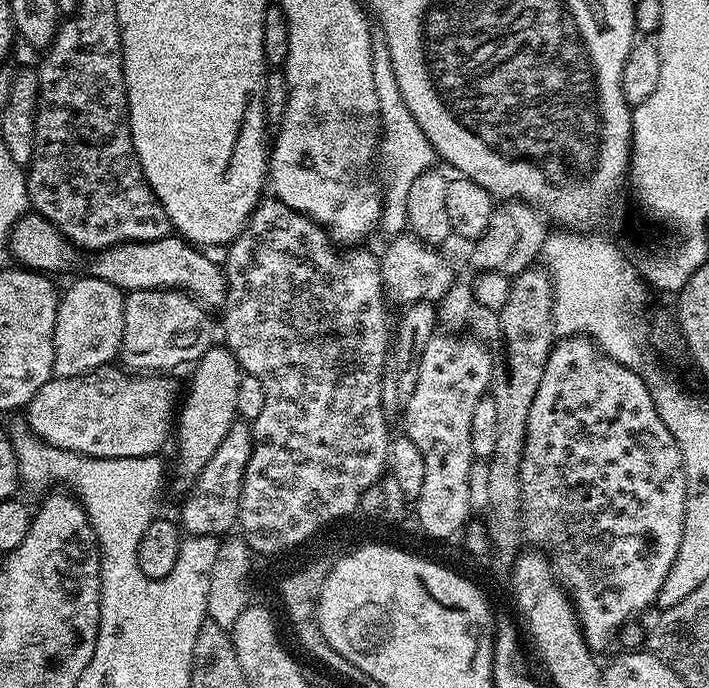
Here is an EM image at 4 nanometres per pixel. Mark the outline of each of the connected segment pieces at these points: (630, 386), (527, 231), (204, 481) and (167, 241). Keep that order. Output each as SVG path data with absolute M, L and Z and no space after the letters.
M577 334L557 339L552 353L548 355L546 370L538 386L538 394L534 394L534 403L530 406L530 418L526 418L526 442L521 464L523 535L529 545L535 546L547 556L552 566L552 573L555 574L560 587L567 592L573 608L576 609L576 617L580 619L580 630L593 653L600 654L625 624L636 618L639 612L646 611L648 607L651 609L655 605L658 590L662 590L662 582L666 582L666 574L670 574L670 566L682 542L685 502L686 474L682 454L678 450L678 442L674 442L674 434L666 430L666 422L662 422L654 406L654 398L643 375L607 356L589 336Z
M506 200L497 203L492 210L488 228L479 240L471 245L472 264L477 273L497 272L506 277L517 276L533 267L544 250L544 239L550 235L550 228L539 208L525 200Z
M237 422L226 430L226 438L218 445L214 456L191 485L188 497L180 508L179 523L188 536L223 537L237 527L239 500L242 494L243 478L252 452L252 430L247 423Z
M169 234L150 242L116 244L113 248L97 252L89 259L92 261L89 262L86 272L94 278L102 278L102 282L118 286L125 294L138 290L174 288L195 296L205 309L223 309L228 290L225 269L200 252L203 251L183 236Z

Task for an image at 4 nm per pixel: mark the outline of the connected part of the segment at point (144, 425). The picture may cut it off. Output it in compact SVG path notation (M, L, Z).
M105 366L83 376L53 378L34 394L26 409L26 421L38 439L50 446L77 452L94 458L134 458L154 456L164 443L169 443L174 428L174 413L178 408L176 384L164 374L133 374L120 366Z

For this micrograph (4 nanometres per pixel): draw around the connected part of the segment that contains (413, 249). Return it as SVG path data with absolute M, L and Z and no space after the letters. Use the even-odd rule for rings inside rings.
M411 234L403 236L393 236L387 241L388 249L379 257L381 278L383 280L383 290L389 297L392 296L400 303L400 306L409 304L436 304L450 290L450 286L455 284L458 276L452 273L452 268L448 265L446 257L435 247L429 246L423 240L417 240Z

